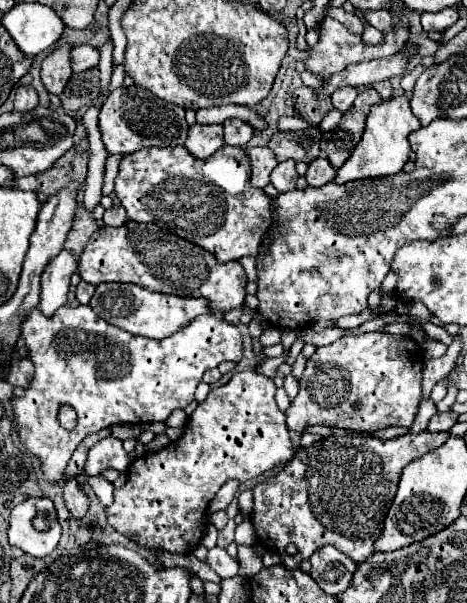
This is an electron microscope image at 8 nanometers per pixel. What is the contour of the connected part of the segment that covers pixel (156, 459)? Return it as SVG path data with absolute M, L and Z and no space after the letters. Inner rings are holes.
M255 370L237 372L227 384L211 388L205 402L199 402L183 428L183 436L177 442L171 442L159 452L139 456L129 464L127 484L115 490L115 502L107 508L107 520L115 530L125 536L137 534L139 544L145 548L163 548L167 552L179 554L193 552L205 534L205 510L217 490L229 478L245 482L281 462L289 462L291 458L293 452L289 430L285 424L285 414L275 402L273 380L257 374Z

